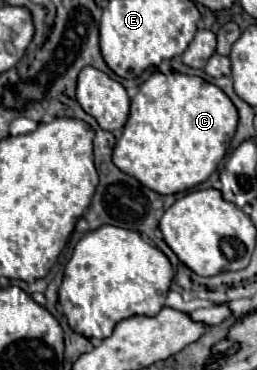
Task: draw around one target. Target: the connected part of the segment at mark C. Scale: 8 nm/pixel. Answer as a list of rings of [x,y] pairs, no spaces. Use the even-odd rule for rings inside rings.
[[[157,71],[139,87],[139,93],[131,99],[131,113],[125,123],[123,135],[115,145],[113,163],[123,173],[135,177],[145,187],[161,195],[173,195],[173,193],[193,189],[195,185],[207,181],[209,175],[217,169],[217,165],[225,157],[227,149],[231,147],[237,121],[239,115],[235,105],[217,85],[195,75],[179,72],[163,75]]]

